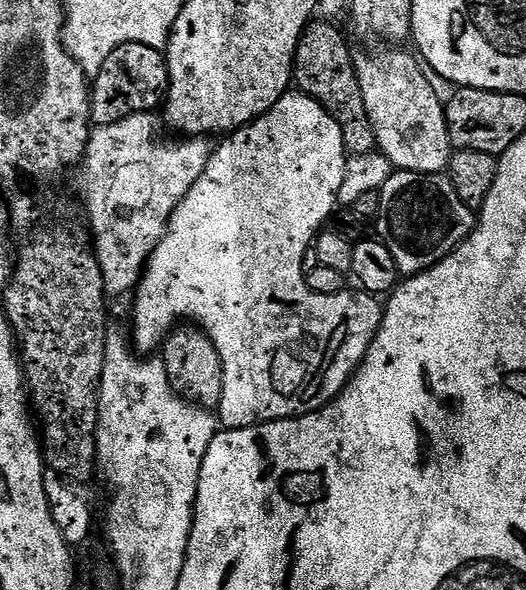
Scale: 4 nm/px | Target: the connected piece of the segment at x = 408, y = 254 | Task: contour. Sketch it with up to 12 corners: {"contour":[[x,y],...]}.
{"contour":[[396,170],[374,225],[401,275],[429,270],[478,217],[447,173]]}

